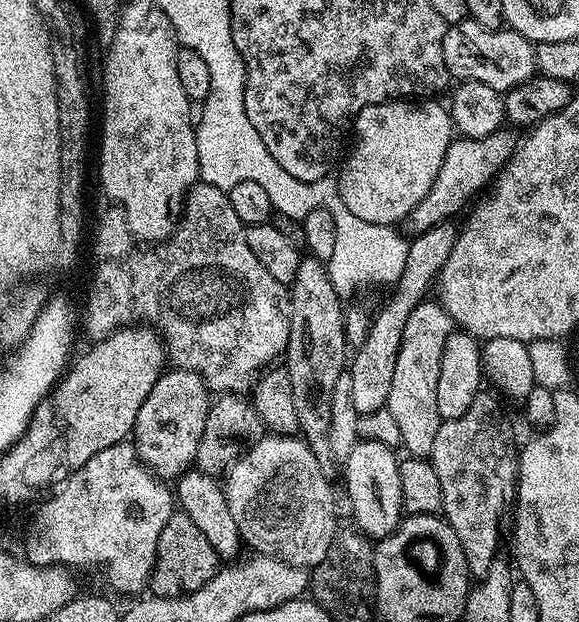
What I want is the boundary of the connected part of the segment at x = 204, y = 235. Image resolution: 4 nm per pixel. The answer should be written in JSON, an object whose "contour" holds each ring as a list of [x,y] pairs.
{"contour":[[[202,182],[194,184],[175,233],[154,250],[140,247],[122,211],[104,214],[95,232],[95,277],[87,292],[87,309],[81,312],[81,328],[99,336],[95,338],[107,338],[116,328],[136,322],[154,328],[163,337],[166,359],[176,368],[190,368],[215,394],[250,393],[261,373],[286,353],[291,325],[288,285],[277,282],[261,266],[257,254],[247,245],[245,225],[237,218],[224,189]]]}

